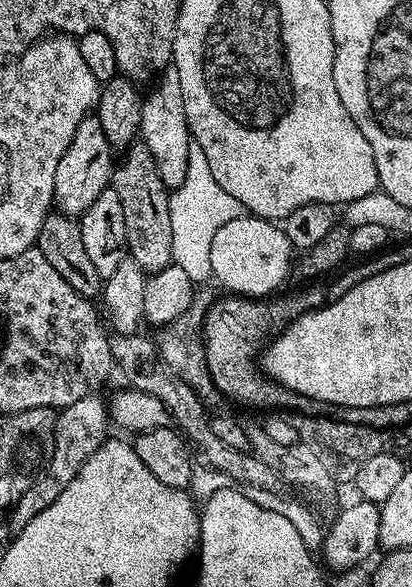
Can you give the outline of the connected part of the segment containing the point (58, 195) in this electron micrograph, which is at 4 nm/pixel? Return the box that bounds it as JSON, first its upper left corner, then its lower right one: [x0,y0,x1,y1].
[53,115,117,218]

